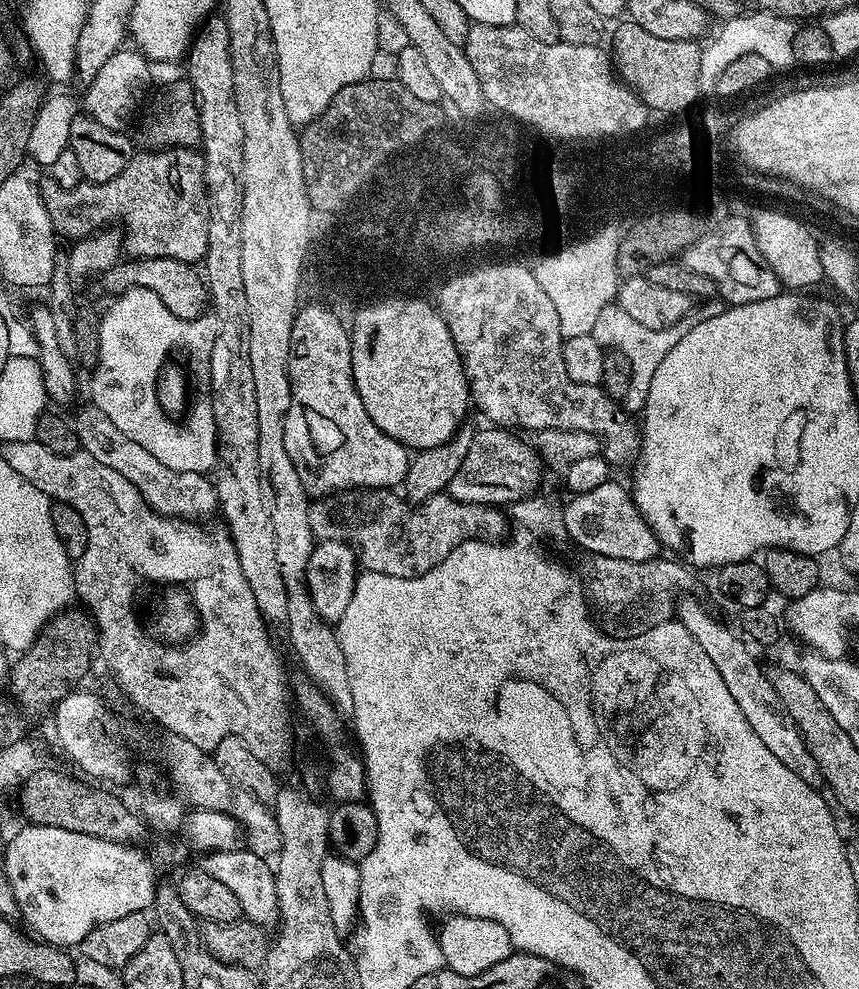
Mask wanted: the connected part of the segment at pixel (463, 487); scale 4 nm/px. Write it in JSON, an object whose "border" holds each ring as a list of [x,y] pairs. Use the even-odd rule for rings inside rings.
{"border":[[[484,426],[484,429],[482,429],[481,432],[477,431],[470,442],[470,450],[466,450],[466,458],[462,461],[462,466],[459,468],[458,474],[454,474],[454,478],[450,478],[450,482],[446,489],[447,495],[453,496],[458,502],[466,502],[467,504],[490,504],[493,506],[511,506],[520,500],[529,499],[529,497],[539,489],[536,487],[540,484],[540,464],[542,465],[542,460],[538,455],[537,449],[535,452],[526,441],[519,440],[516,436],[519,435],[517,435],[515,431],[507,430],[499,426]]]}

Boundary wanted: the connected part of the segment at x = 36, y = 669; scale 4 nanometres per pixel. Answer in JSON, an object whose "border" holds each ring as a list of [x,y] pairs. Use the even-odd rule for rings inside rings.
{"border":[[[68,608],[44,625],[35,643],[16,660],[15,681],[20,687],[21,699],[31,707],[43,707],[49,700],[63,699],[81,682],[92,662],[98,646],[96,624],[87,611]]]}

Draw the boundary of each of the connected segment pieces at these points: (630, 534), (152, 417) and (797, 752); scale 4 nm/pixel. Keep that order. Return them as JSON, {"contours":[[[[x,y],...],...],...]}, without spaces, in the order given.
{"contours":[[[[615,479],[603,480],[594,490],[575,493],[571,497],[572,501],[562,508],[562,528],[568,531],[568,536],[580,548],[585,548],[585,553],[594,556],[605,556],[606,558],[622,558],[622,562],[646,562],[657,559],[661,555],[662,545],[654,534],[654,530],[642,518],[636,503],[632,501],[631,491],[620,484],[615,484]]],[[[131,288],[119,293],[113,300],[116,301],[109,306],[108,313],[103,313],[100,321],[100,360],[91,373],[93,386],[100,388],[98,407],[106,418],[110,418],[110,422],[114,422],[114,426],[118,426],[118,430],[122,430],[122,434],[126,434],[126,438],[130,438],[130,442],[138,442],[138,446],[150,450],[162,466],[170,466],[170,470],[179,472],[211,473],[216,467],[216,423],[211,403],[207,399],[197,404],[195,401],[187,413],[188,421],[180,425],[179,419],[169,417],[162,410],[156,393],[158,378],[169,363],[168,356],[172,352],[172,340],[176,340],[176,321],[179,318],[163,305],[154,290]]],[[[684,598],[677,603],[675,619],[686,626],[694,642],[706,650],[706,658],[710,658],[718,674],[722,674],[722,682],[726,682],[726,690],[730,690],[734,702],[738,702],[738,710],[742,710],[746,722],[750,722],[750,730],[758,734],[760,746],[770,750],[770,754],[774,754],[774,758],[778,758],[786,770],[794,770],[802,782],[809,786],[819,785],[821,778],[818,762],[814,762],[810,750],[806,750],[806,742],[800,736],[794,718],[790,718],[790,710],[782,706],[782,698],[778,698],[778,690],[774,690],[771,675],[767,671],[764,673],[763,666],[756,661],[749,641],[739,631],[731,632],[726,625],[715,620],[698,601],[688,599],[692,598]]]]}

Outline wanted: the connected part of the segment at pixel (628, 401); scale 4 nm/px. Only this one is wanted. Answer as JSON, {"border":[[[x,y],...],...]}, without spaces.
{"border":[[[710,298],[703,301],[702,307],[697,311],[690,312],[682,322],[676,324],[672,328],[664,328],[662,331],[651,330],[648,326],[643,326],[622,310],[616,303],[607,304],[602,308],[598,319],[594,322],[591,336],[597,340],[599,345],[605,350],[620,352],[627,356],[627,360],[631,362],[631,382],[630,390],[624,395],[622,401],[623,411],[627,415],[637,415],[641,413],[648,404],[650,383],[656,370],[658,370],[659,363],[663,361],[670,350],[674,348],[681,341],[682,337],[690,332],[698,324],[698,322],[706,322],[709,318],[718,317],[719,314],[725,312],[727,305],[719,298]]]}

